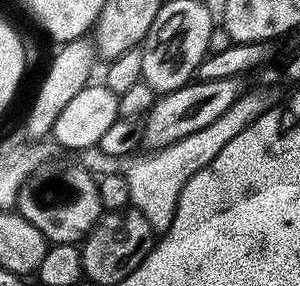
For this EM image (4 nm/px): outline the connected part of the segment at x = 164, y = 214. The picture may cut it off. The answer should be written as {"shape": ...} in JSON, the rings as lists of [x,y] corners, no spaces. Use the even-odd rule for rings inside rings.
{"shape":[[[272,89],[249,90],[247,93],[238,97],[218,121],[213,121],[211,125],[206,125],[206,129],[198,129],[198,133],[190,133],[182,141],[174,141],[174,145],[163,147],[161,151],[154,151],[145,154],[145,159],[133,158],[126,170],[126,178],[130,185],[130,204],[136,207],[150,221],[152,230],[163,233],[170,229],[174,221],[174,213],[178,209],[178,197],[182,197],[182,189],[186,189],[186,181],[198,173],[198,169],[206,169],[242,129],[246,129],[262,113],[275,106],[278,102],[278,95]],[[136,159],[136,160],[135,160]]]}

